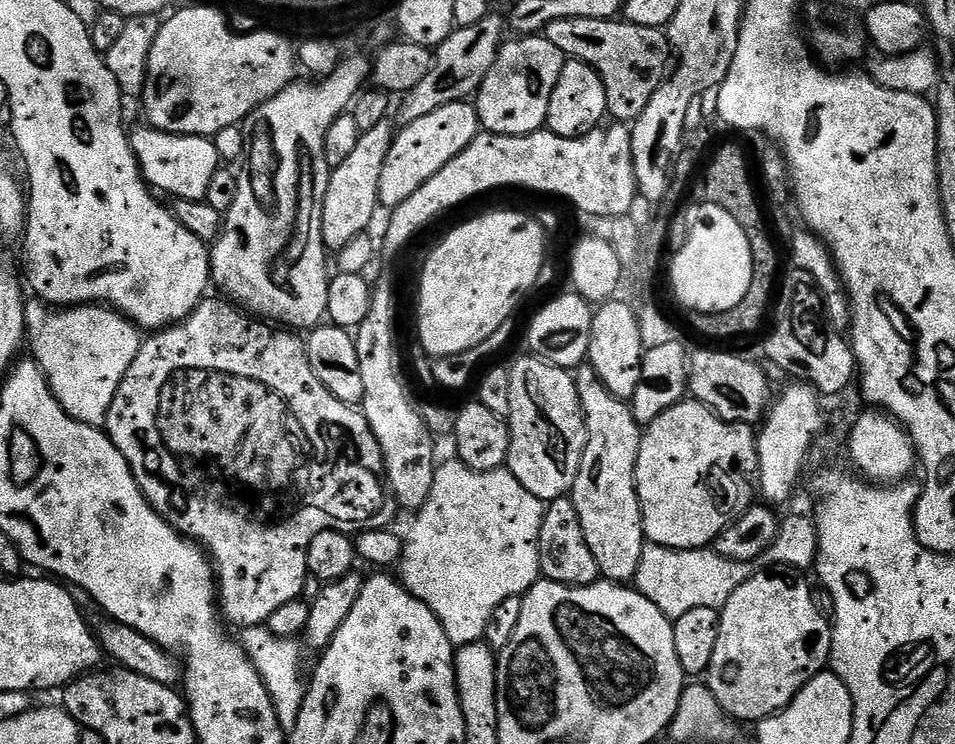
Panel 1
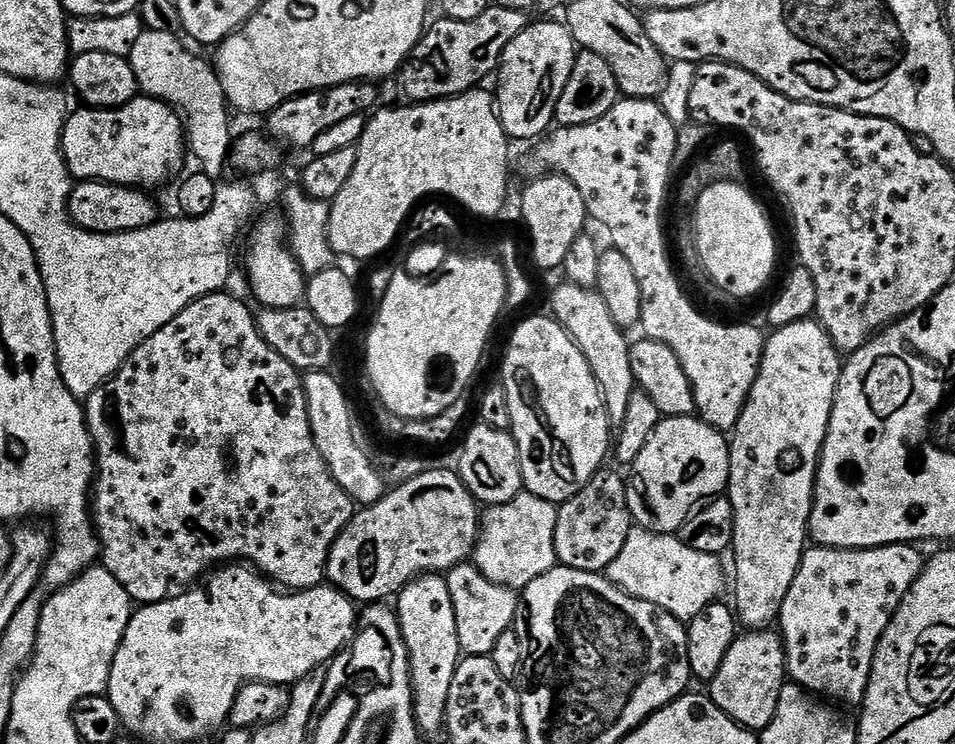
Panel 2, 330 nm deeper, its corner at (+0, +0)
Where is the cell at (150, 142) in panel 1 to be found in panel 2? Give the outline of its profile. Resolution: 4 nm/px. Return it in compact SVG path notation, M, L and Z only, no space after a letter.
M138 94L128 104L123 104L121 108L89 108L87 106L80 106L80 109L73 116L71 113L64 121L64 133L62 134L60 149L64 151L64 161L73 181L101 180L107 184L115 184L117 186L148 186L144 184L160 184L163 180L170 179L184 164L184 152L186 156L186 124L182 119L181 113L173 108L171 104L168 104L164 100L158 100L151 94Z

